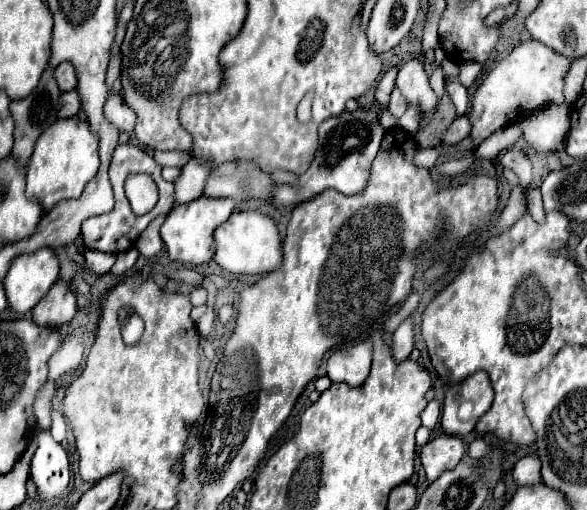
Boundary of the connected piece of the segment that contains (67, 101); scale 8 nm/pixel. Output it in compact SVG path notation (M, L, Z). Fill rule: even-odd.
M71 90L67 94L61 94L59 98L59 110L57 110L57 116L59 118L67 118L67 116L75 116L81 108L81 100L79 100L79 94L77 90Z

